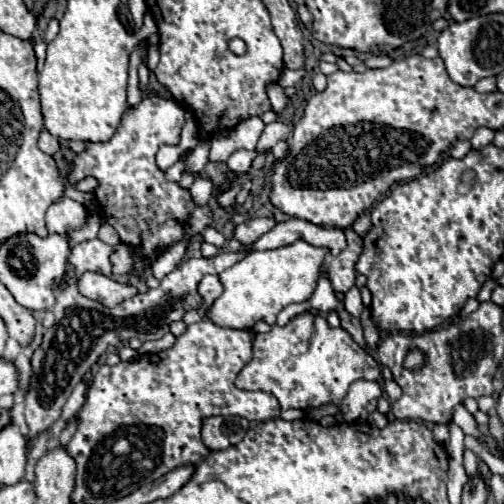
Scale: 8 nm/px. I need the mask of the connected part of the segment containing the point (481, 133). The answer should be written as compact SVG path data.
M477 128L475 130L475 134L473 134L473 138L471 138L471 146L473 148L483 148L485 144L491 144L493 142L493 130L491 128Z

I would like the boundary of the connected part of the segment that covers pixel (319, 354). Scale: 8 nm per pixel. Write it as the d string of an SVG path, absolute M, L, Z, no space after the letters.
M301 312L283 328L273 326L267 334L253 336L253 358L237 374L237 388L265 390L275 394L281 408L311 410L325 404L339 404L355 380L377 380L379 364L343 328L327 326L319 314Z

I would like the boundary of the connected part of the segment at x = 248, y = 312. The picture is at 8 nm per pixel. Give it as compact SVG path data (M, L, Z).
M295 240L293 244L275 250L249 252L243 260L239 260L235 266L227 268L221 274L221 282L225 290L221 298L215 300L215 304L211 306L211 320L217 326L237 328L237 330L251 328L257 320L275 324L277 314L285 306L309 300L309 296L317 286L327 254L329 254L327 248L313 246L305 240Z

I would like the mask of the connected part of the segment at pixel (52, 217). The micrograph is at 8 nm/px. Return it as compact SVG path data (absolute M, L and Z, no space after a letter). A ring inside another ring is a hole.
M61 196L57 202L53 202L45 214L47 230L51 234L67 234L67 230L83 226L85 220L87 220L87 214L83 210L83 204L67 196Z

